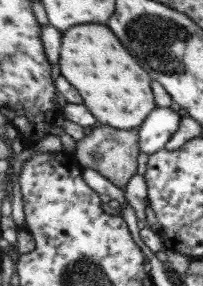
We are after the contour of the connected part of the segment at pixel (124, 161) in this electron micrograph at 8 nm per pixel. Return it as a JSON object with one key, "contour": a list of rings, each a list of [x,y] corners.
{"contour":[[[96,124],[87,129],[87,133],[75,142],[72,154],[77,164],[99,172],[103,178],[110,181],[113,186],[123,189],[128,180],[136,173],[136,156],[139,154],[138,129],[118,130],[106,125]]]}

